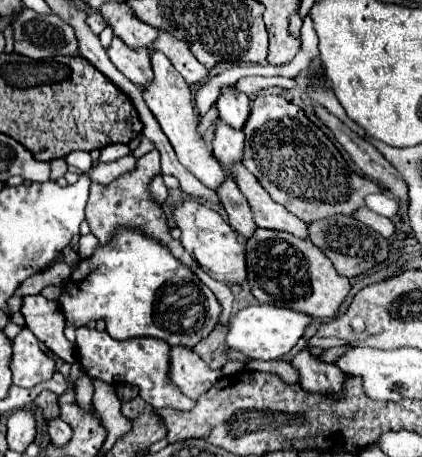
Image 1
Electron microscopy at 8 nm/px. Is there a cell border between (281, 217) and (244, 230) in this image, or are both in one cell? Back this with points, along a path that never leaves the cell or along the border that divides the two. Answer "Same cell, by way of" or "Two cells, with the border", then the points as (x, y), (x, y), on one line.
Two cells, with the border (232, 177), (237, 183), (241, 194), (247, 199), (251, 207), (253, 220), (258, 227)

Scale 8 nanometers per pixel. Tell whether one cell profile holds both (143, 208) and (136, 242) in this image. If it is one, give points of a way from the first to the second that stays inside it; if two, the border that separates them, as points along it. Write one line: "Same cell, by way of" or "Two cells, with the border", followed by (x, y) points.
Two cells, with the border (100, 247), (107, 246), (122, 229), (139, 229), (139, 232), (142, 232), (146, 237), (158, 240), (160, 245), (167, 247), (167, 250), (174, 256)

